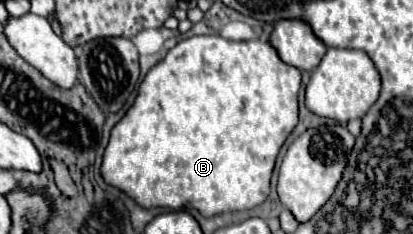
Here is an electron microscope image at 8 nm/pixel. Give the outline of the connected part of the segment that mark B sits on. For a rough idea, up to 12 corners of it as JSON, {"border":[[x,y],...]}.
{"border":[[182,39],[112,127],[102,179],[144,209],[270,193],[326,45]]}

